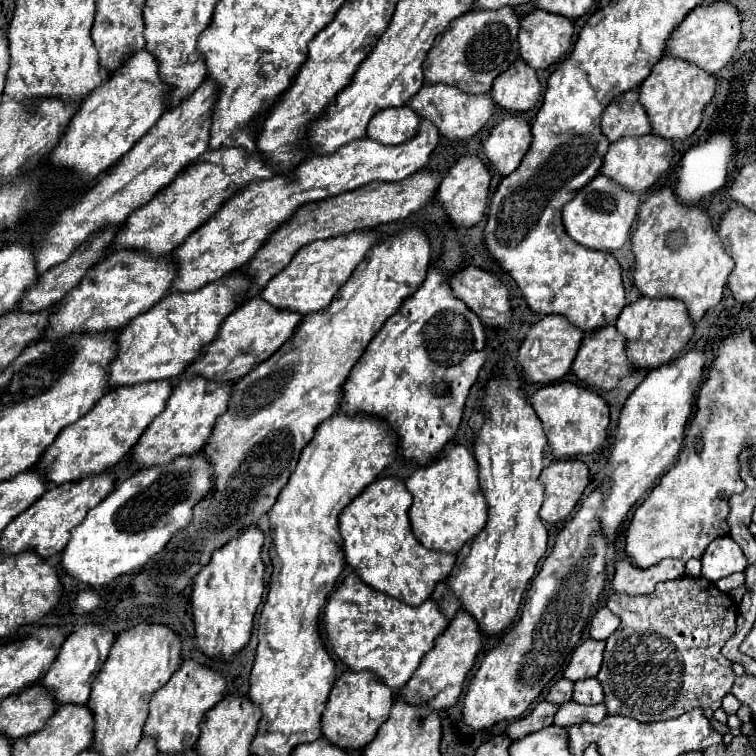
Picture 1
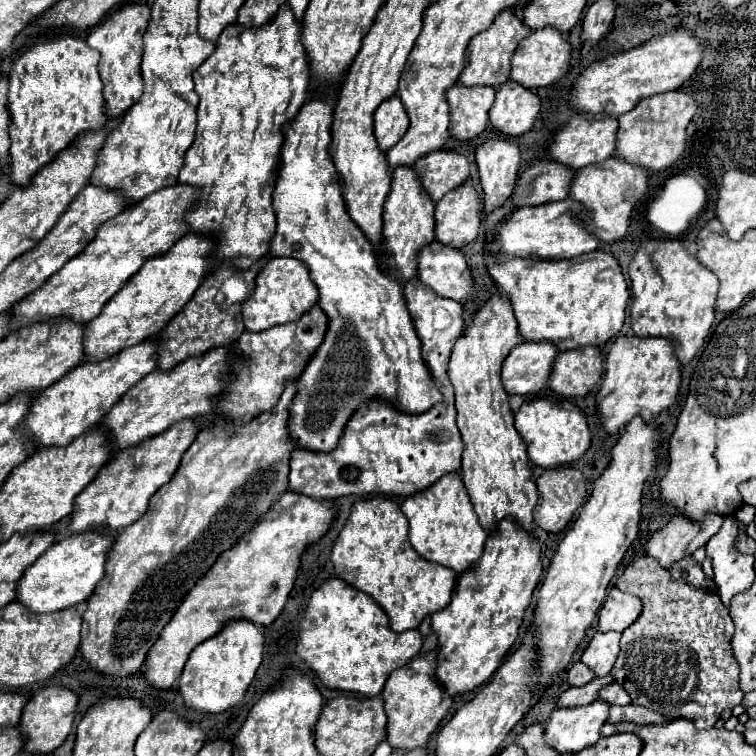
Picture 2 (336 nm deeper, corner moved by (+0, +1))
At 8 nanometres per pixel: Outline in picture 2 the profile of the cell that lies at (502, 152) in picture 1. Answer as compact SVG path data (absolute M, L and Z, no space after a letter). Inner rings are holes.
M506 137L488 139L476 149L476 163L484 189L484 209L490 213L502 207L514 191L520 169L520 149Z

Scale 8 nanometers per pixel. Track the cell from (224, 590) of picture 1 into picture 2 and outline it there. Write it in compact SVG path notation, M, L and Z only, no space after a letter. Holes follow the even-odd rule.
M232 619L226 623L214 637L196 645L190 653L190 659L178 679L184 703L204 713L222 713L228 707L238 705L262 661L262 649L264 637L258 625L252 621L248 623L248 619Z

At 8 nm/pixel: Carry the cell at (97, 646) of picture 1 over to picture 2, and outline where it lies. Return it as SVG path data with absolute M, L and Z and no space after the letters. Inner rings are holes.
M46 685L38 693L34 693L28 705L24 707L24 713L20 719L20 729L26 739L24 751L52 753L56 747L60 747L74 725L74 719L78 715L78 703L80 703L80 697L62 685Z

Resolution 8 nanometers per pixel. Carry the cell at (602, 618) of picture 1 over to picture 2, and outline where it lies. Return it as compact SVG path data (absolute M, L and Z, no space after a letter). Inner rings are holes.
M612 589L600 609L598 629L600 631L618 631L622 633L628 625L632 625L642 611L642 603L638 597L622 593L620 589Z

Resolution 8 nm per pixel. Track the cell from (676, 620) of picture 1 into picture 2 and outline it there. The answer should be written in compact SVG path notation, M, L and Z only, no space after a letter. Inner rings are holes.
M640 557L640 559L634 561L632 565L628 565L626 571L616 579L616 587L618 587L622 593L632 593L632 595L640 597L640 601L642 601L642 613L640 613L640 617L632 623L632 627L628 627L628 629L622 631L620 653L618 653L616 663L614 663L612 671L610 671L610 675L614 677L614 681L620 683L620 685L624 685L624 689L626 689L628 695L632 697L632 703L634 703L634 705L644 705L644 707L648 707L648 709L652 709L652 711L656 711L656 713L662 713L666 719L678 719L678 717L692 719L692 721L696 721L696 727L698 727L698 729L712 729L712 727L716 725L716 721L720 719L722 711L740 705L740 701L742 701L742 697L744 697L744 691L742 691L740 685L738 685L740 667L736 665L736 659L734 659L732 649L730 649L730 639L732 639L732 633L734 633L734 623L732 623L730 615L728 615L728 609L726 609L724 603L720 601L720 597L718 597L716 593L712 593L712 591L704 591L704 589L696 589L696 587L688 585L688 583L684 581L684 577L674 579L674 577L668 573L668 569L662 569L660 563L658 563L654 557Z

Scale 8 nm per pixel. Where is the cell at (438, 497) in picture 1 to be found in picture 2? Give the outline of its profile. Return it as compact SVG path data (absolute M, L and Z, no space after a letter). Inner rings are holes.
M448 473L428 489L406 497L402 511L410 523L408 539L424 559L446 565L456 573L462 573L468 565L472 565L472 561L480 559L488 533L482 525L478 525L480 521L464 489L460 473Z

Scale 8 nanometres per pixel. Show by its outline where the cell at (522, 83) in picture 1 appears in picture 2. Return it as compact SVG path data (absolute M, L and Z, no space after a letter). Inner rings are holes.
M508 79L504 85L496 89L496 101L490 109L490 123L494 125L494 129L502 131L504 135L518 137L534 125L538 111L540 111L540 97L532 89L524 89L522 85L516 85L516 81Z

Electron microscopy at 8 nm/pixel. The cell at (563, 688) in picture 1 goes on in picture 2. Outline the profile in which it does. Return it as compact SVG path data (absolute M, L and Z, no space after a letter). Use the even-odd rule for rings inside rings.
M574 663L570 669L568 669L568 683L570 687L582 687L586 683L590 683L594 679L594 671L590 667L586 667L584 663Z

